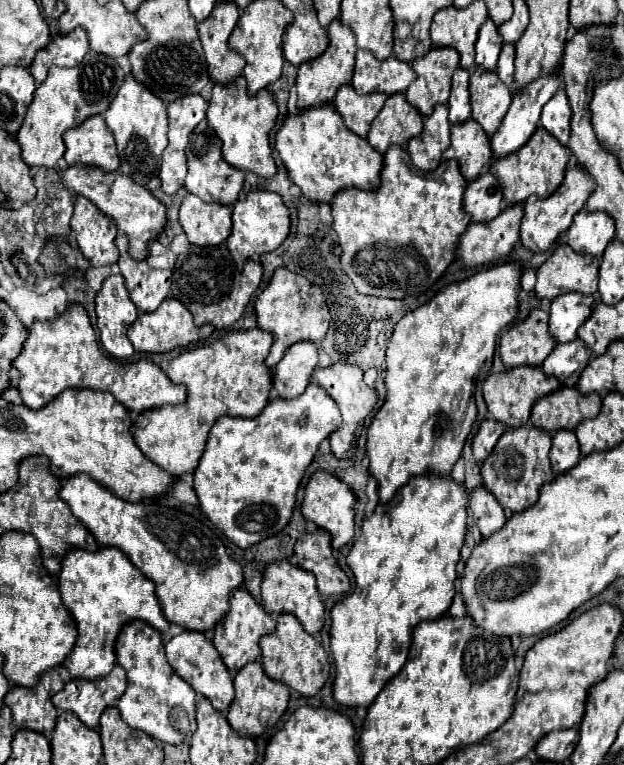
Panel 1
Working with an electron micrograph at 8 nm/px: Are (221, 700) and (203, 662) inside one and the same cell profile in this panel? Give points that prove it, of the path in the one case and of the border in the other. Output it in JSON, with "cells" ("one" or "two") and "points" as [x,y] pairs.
{"cells":"one","points":[[220,693],[214,688]]}

